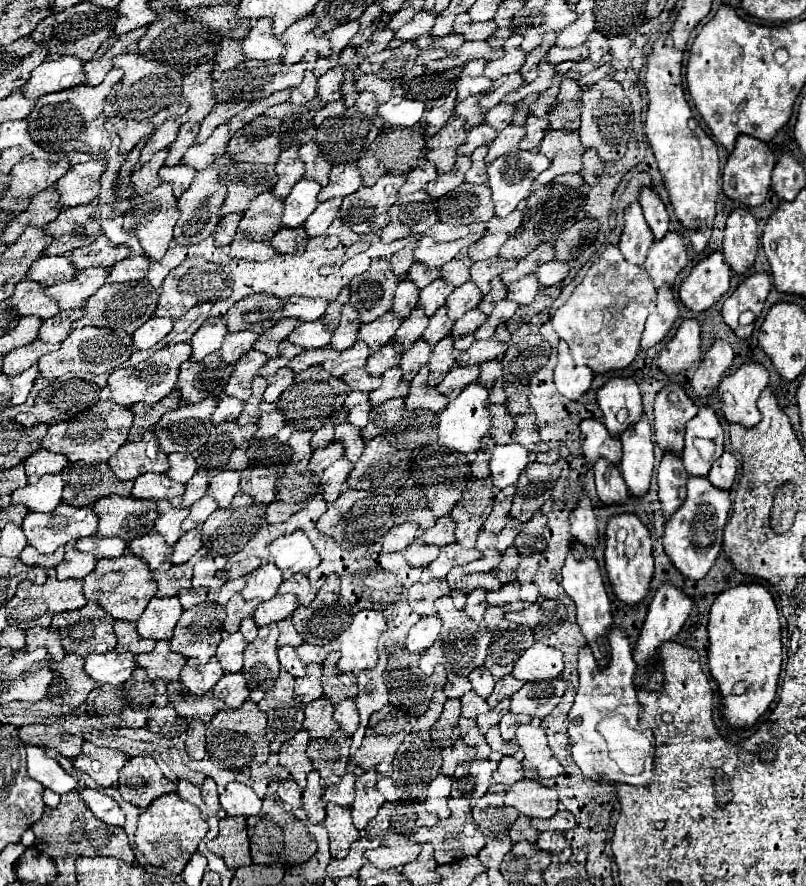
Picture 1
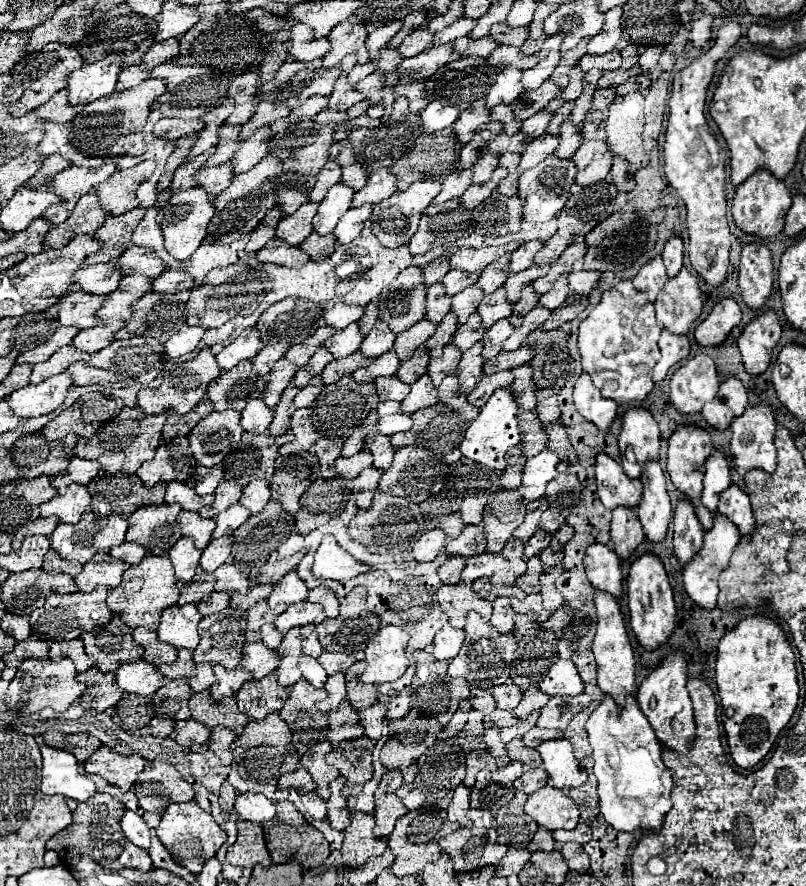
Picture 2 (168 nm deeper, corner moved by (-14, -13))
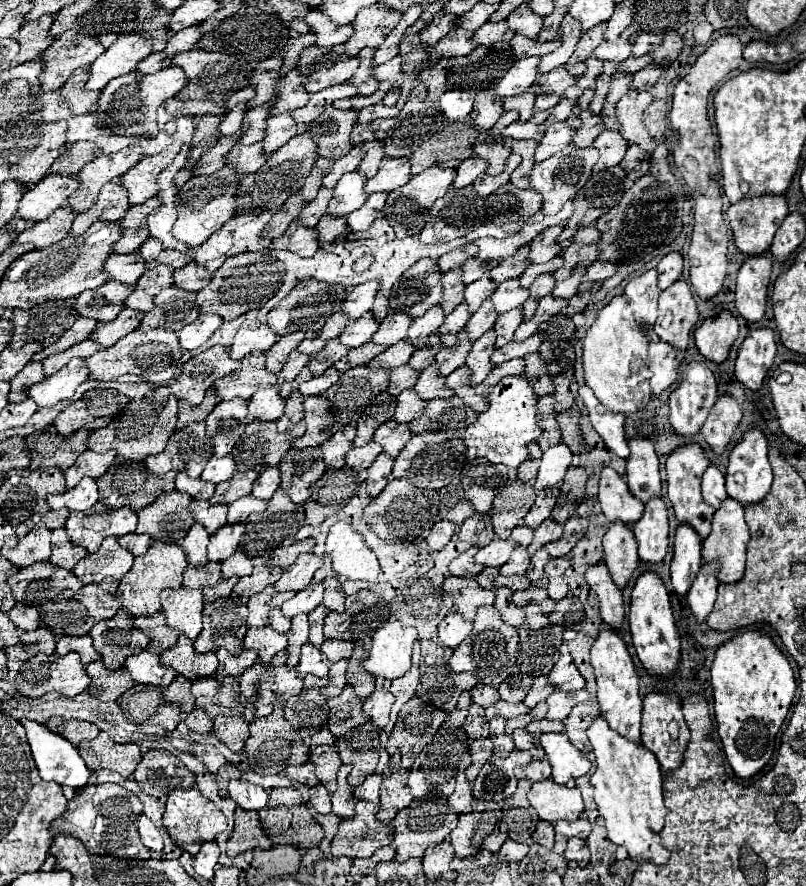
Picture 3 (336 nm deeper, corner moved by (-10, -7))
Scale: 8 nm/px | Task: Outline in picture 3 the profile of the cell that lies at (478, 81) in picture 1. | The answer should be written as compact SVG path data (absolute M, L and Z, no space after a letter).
M515 58L511 68L505 70L503 82L495 86L495 94L499 98L507 98L507 96L525 92L537 78L537 62L539 58L523 58L523 60Z

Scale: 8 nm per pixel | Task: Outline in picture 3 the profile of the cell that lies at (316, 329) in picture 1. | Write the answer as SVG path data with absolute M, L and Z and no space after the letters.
M365 312L359 320L353 320L337 338L347 348L357 348L357 346L361 346L361 344L365 344L365 342L371 340L371 336L377 330L377 326L379 324L373 318L373 314L371 312Z

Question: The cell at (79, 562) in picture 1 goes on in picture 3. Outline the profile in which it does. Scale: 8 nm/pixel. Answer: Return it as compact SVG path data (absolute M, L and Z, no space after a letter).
M109 536L103 540L99 550L81 558L79 564L73 568L73 572L83 584L93 584L101 582L107 576L119 580L131 570L131 566L133 566L133 554L121 548L117 544L117 538Z

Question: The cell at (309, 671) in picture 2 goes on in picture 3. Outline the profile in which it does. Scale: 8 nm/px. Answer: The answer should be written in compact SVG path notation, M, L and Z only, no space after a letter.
M305 644L301 648L301 658L297 664L297 670L301 674L315 674L315 676L327 676L329 672L329 660L311 644Z

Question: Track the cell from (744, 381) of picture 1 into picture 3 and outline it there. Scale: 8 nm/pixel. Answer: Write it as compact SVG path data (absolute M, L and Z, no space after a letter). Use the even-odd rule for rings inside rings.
M747 428L741 436L741 440L731 448L729 454L729 466L727 466L727 494L735 500L739 500L741 504L753 504L765 498L765 494L771 488L773 482L773 470L767 458L767 438L759 428ZM737 476L741 476L743 480L737 480Z

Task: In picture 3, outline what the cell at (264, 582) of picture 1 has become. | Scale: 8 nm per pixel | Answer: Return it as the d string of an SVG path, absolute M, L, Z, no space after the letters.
M301 554L297 556L297 560L281 574L281 578L273 584L277 592L285 592L285 590L291 590L291 592L299 592L299 590L305 590L319 568L323 564L323 558L317 558L313 554Z

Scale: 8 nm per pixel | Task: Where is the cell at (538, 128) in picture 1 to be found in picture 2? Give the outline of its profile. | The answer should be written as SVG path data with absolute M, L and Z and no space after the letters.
M565 120L565 122L561 124L559 140L561 140L561 144L559 144L555 156L559 156L559 158L571 158L571 156L577 152L577 148L581 146L581 142L583 142L581 128L575 126L571 120Z

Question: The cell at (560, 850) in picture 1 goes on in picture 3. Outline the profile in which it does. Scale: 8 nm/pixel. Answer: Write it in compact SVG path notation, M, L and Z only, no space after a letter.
M569 838L567 840L567 850L565 850L567 860L575 860L579 866L585 866L589 862L589 850L585 840L581 838Z

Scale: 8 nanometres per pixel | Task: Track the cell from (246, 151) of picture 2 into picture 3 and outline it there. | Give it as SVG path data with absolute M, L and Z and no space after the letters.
M279 114L273 118L267 118L267 130L263 138L263 152L271 154L277 148L281 148L285 142L289 142L297 134L297 124L293 122L291 114Z

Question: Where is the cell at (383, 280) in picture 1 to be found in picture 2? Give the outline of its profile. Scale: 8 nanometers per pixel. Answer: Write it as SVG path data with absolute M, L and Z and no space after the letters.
M415 266L403 270L377 298L379 318L387 322L393 332L405 332L425 318L425 294L427 286L423 282L423 270Z

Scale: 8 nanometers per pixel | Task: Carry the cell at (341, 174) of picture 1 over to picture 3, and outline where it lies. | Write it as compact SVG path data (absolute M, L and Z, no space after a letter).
M383 158L379 164L379 172L367 180L367 194L373 192L391 192L411 178L411 164L405 158Z

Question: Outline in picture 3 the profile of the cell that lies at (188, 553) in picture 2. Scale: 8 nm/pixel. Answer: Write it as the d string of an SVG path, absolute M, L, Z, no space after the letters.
M193 524L187 532L187 536L183 538L183 552L187 558L189 566L205 566L207 564L207 544L209 544L209 534L205 532L205 528L201 524Z

